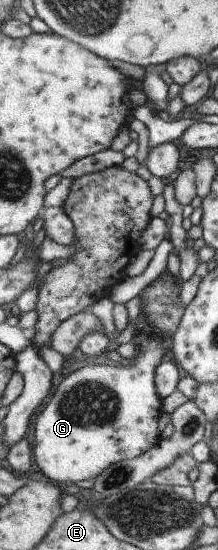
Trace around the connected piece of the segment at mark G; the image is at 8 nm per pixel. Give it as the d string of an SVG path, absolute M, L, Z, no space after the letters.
M147 331L137 343L137 355L132 365L125 367L99 366L91 363L78 368L60 382L52 398L36 418L34 425L33 455L39 470L54 483L80 483L86 479L97 479L108 467L126 459L140 457L158 445L162 437L160 416L162 397L156 391L159 376L156 369L162 368L171 340L164 335Z

